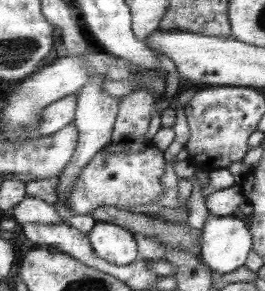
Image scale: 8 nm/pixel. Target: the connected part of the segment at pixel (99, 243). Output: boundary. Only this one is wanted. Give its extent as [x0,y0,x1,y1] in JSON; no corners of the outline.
[87,222,137,266]

